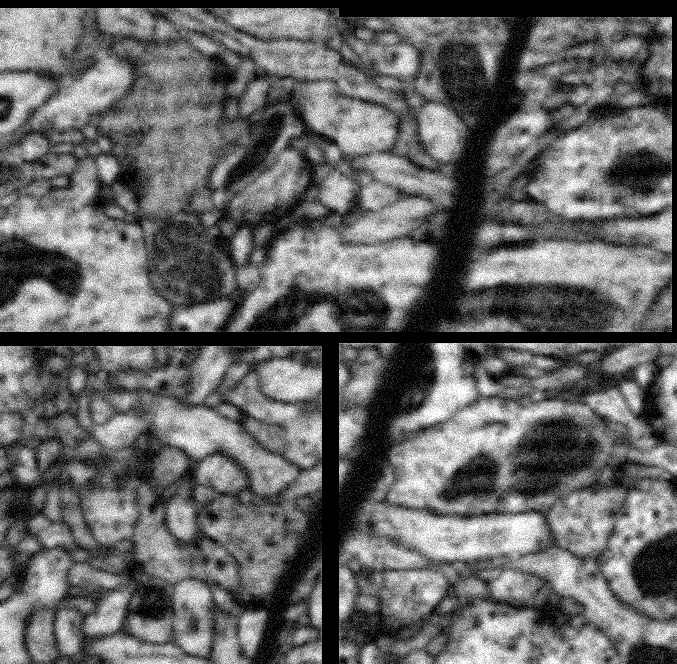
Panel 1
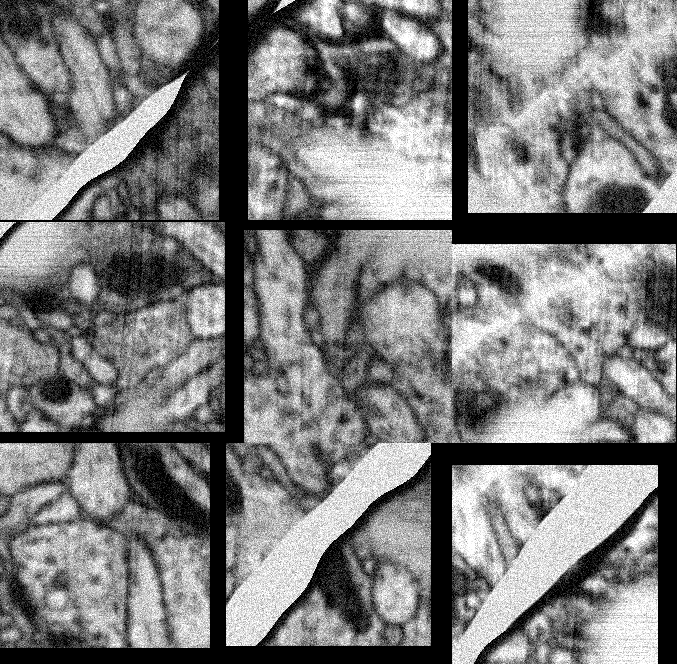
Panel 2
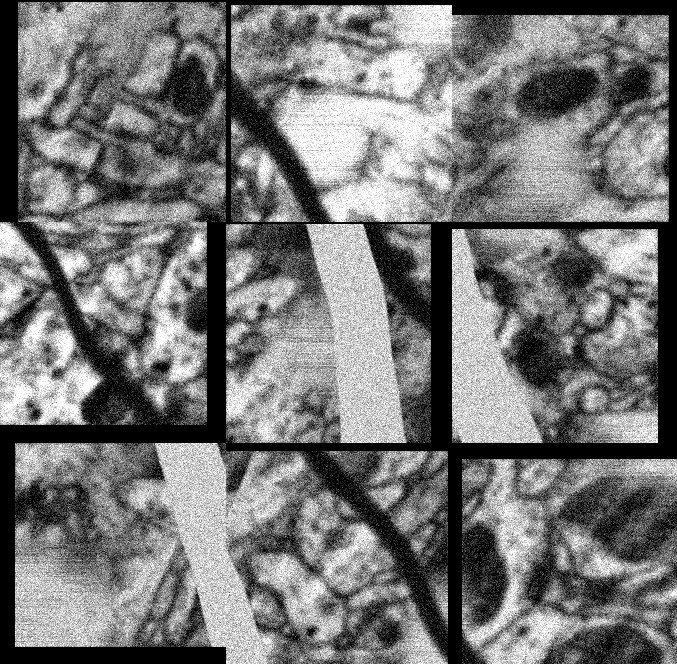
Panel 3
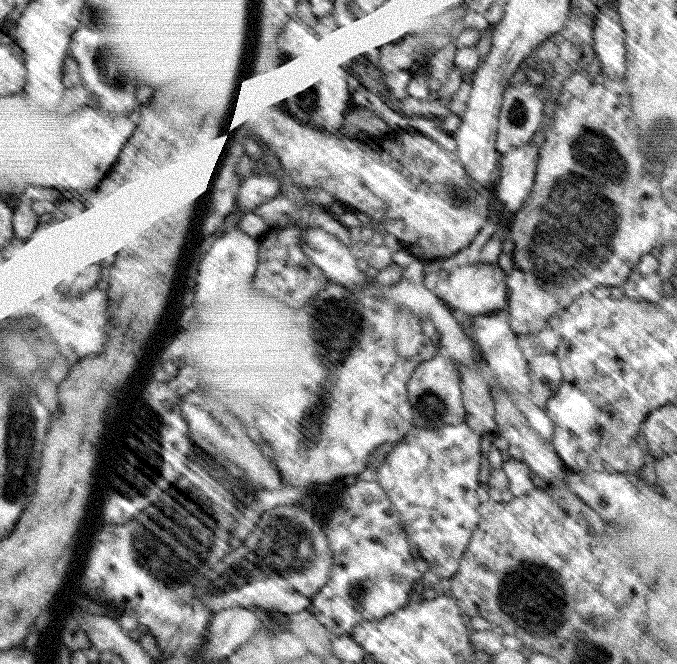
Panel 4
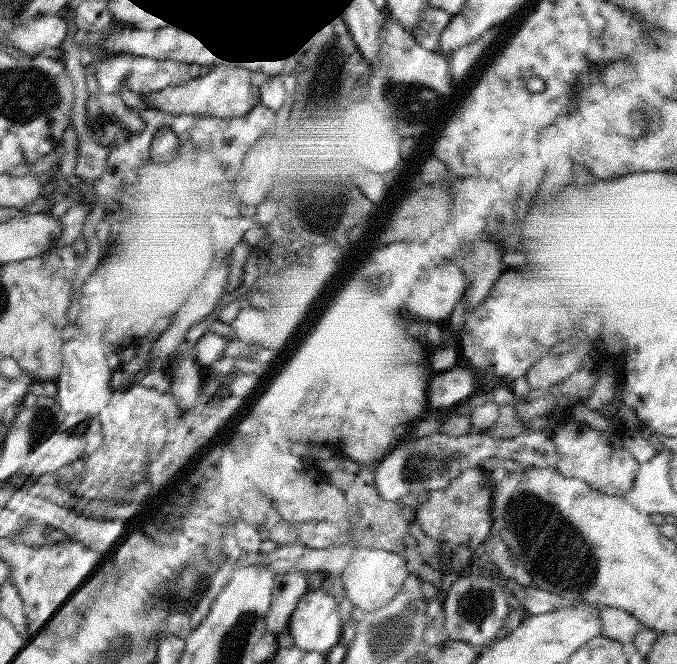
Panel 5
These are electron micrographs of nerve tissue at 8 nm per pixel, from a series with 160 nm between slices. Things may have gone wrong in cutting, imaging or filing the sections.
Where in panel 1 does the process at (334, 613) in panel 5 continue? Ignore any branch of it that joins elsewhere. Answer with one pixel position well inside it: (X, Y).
(445, 138)

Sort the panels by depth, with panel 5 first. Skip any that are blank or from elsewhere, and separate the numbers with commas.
5, 2, 1, 3, 4

